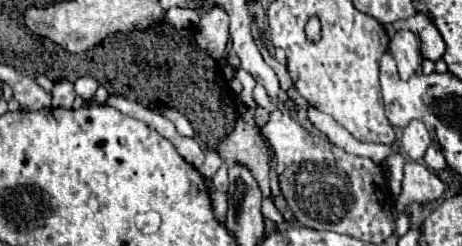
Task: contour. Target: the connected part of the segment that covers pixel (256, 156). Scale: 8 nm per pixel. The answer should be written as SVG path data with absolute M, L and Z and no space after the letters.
M235 56L221 60L221 64L227 64L227 62L237 68L237 78L239 78L239 82L243 84L243 90L241 90L241 94L239 94L239 98L237 98L241 118L237 120L233 132L231 132L225 140L221 140L221 142L217 144L215 152L217 152L219 158L221 158L223 162L227 162L227 164L233 164L233 162L243 162L243 164L247 164L249 170L257 176L257 182L259 182L259 188L261 188L263 196L269 196L269 148L267 148L267 144L265 144L265 140L263 140L263 136L261 136L261 130L259 130L257 124L255 124L255 108L257 108L257 102L255 102L255 98L253 98L255 78L253 78L247 70L243 70L243 68L239 66L239 60L237 60Z

